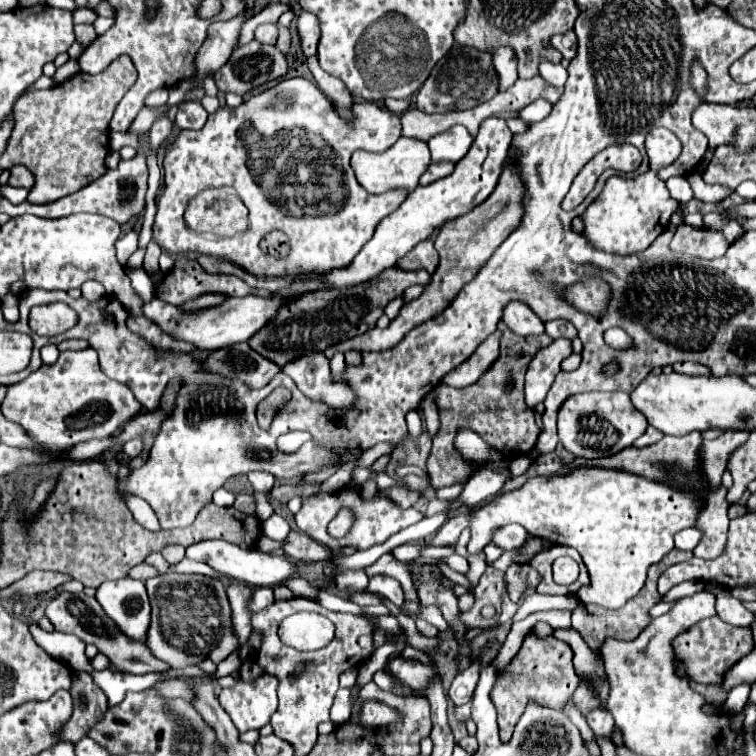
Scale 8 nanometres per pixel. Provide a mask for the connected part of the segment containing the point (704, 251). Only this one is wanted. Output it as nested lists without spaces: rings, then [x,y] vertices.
[[[680,224],[676,228],[676,234],[672,238],[670,248],[674,252],[682,252],[682,254],[690,254],[690,256],[696,256],[696,258],[712,260],[712,258],[720,258],[722,254],[726,254],[728,240],[724,238],[722,232],[714,232],[706,226],[692,228],[688,224]]]

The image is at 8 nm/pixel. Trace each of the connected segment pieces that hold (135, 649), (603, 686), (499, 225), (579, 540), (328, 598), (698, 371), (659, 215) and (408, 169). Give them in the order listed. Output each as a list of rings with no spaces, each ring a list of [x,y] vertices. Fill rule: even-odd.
[[[60,592],[46,608],[46,616],[48,620],[54,624],[54,628],[58,632],[68,632],[68,634],[76,634],[78,638],[82,638],[86,644],[96,644],[98,650],[102,654],[108,656],[108,660],[120,668],[126,670],[130,674],[146,674],[146,672],[156,672],[156,670],[168,670],[170,666],[166,666],[166,662],[162,662],[160,658],[154,658],[154,654],[150,654],[148,646],[144,646],[138,640],[130,640],[126,638],[126,634],[122,634],[118,630],[118,626],[114,626],[114,622],[104,614],[102,606],[98,604],[96,598],[86,596],[84,592],[80,594],[72,594],[72,592]]]
[[[556,628],[552,634],[558,636],[560,640],[564,640],[566,644],[570,644],[570,648],[574,650],[574,668],[576,668],[576,672],[582,674],[584,678],[590,678],[598,686],[598,696],[602,698],[602,704],[606,704],[610,688],[608,688],[608,682],[606,682],[604,664],[600,664],[602,660],[598,660],[598,656],[588,648],[588,644],[582,640],[578,630],[574,630],[574,628]]]
[[[504,168],[500,182],[496,186],[496,190],[490,194],[490,198],[486,202],[482,202],[480,206],[476,206],[470,214],[460,216],[452,222],[448,222],[446,226],[440,228],[438,236],[436,236],[436,250],[440,254],[440,264],[436,268],[436,272],[432,274],[432,282],[428,286],[424,286],[424,292],[412,300],[410,304],[404,304],[398,318],[390,322],[390,326],[386,330],[374,328],[368,330],[366,334],[360,334],[358,338],[350,338],[346,342],[338,342],[338,346],[330,346],[330,350],[324,350],[324,354],[330,358],[334,350],[388,350],[392,346],[396,346],[402,336],[406,336],[408,330],[416,328],[418,324],[434,318],[438,312],[442,312],[442,308],[446,308],[454,296],[460,292],[460,288],[470,282],[474,278],[474,274],[478,272],[478,268],[492,256],[492,252],[504,242],[504,238],[518,226],[520,218],[522,218],[522,184],[518,180],[518,174],[514,174],[514,168]]]
[[[582,466],[582,470],[572,470],[570,474],[530,478],[522,488],[496,496],[480,510],[450,516],[432,540],[424,544],[402,544],[392,554],[398,560],[412,562],[420,558],[426,546],[454,546],[464,528],[472,532],[468,552],[478,554],[492,542],[496,530],[508,524],[520,524],[534,538],[572,546],[580,552],[590,574],[590,586],[584,586],[576,594],[580,602],[618,610],[642,590],[648,568],[674,548],[674,534],[696,524],[702,506],[704,498],[692,490],[666,486],[638,474],[626,474],[624,470]]]
[[[322,592],[322,594],[316,596],[316,600],[318,600],[326,610],[334,610],[334,612],[352,612],[352,614],[364,614],[364,612],[368,612],[366,608],[356,606],[356,604],[350,602],[346,596],[340,596],[340,594]]]
[[[678,362],[678,364],[674,364],[672,368],[674,368],[674,372],[680,372],[680,374],[690,374],[690,376],[702,376],[702,374],[710,376],[710,374],[712,374],[708,366],[698,364],[698,362]]]
[[[656,172],[638,174],[636,178],[612,176],[602,194],[584,212],[584,236],[596,250],[628,256],[644,252],[658,234],[668,228],[670,216],[678,208],[678,202],[668,194],[666,184],[656,176]]]
[[[398,138],[398,142],[382,153],[357,150],[352,156],[352,170],[360,182],[360,186],[370,194],[384,194],[388,190],[406,190],[412,192],[418,186],[418,178],[424,174],[430,164],[428,144],[416,138]]]

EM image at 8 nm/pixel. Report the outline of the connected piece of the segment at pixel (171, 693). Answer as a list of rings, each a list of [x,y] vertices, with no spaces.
[[[172,680],[172,682],[164,682],[160,686],[156,686],[156,690],[164,696],[164,698],[184,698],[188,702],[194,700],[194,692],[190,690],[190,686],[182,680]]]

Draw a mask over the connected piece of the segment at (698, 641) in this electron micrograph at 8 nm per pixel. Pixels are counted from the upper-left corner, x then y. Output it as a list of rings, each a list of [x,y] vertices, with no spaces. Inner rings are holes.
[[[712,616],[694,624],[688,632],[678,634],[678,638],[674,638],[672,642],[674,666],[684,668],[684,676],[688,680],[706,684],[706,686],[720,686],[724,682],[726,672],[740,658],[744,658],[752,648],[754,648],[754,640],[752,640],[750,628],[730,626],[728,622],[722,622],[718,616]]]

